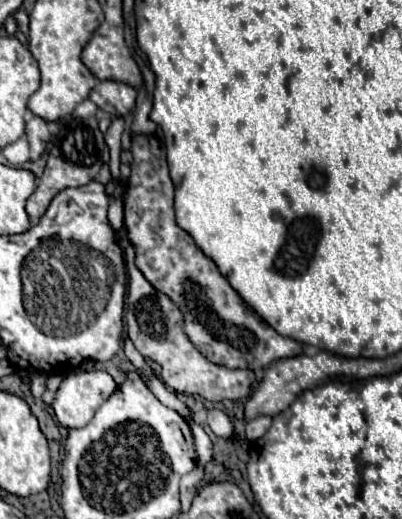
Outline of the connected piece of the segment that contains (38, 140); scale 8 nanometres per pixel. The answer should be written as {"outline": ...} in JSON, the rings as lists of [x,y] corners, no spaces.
{"outline":[[[29,118],[27,126],[25,126],[25,136],[27,136],[27,142],[29,142],[29,148],[31,148],[31,162],[39,160],[43,150],[45,150],[45,144],[49,140],[49,130],[47,130],[47,122],[43,118]]]}

